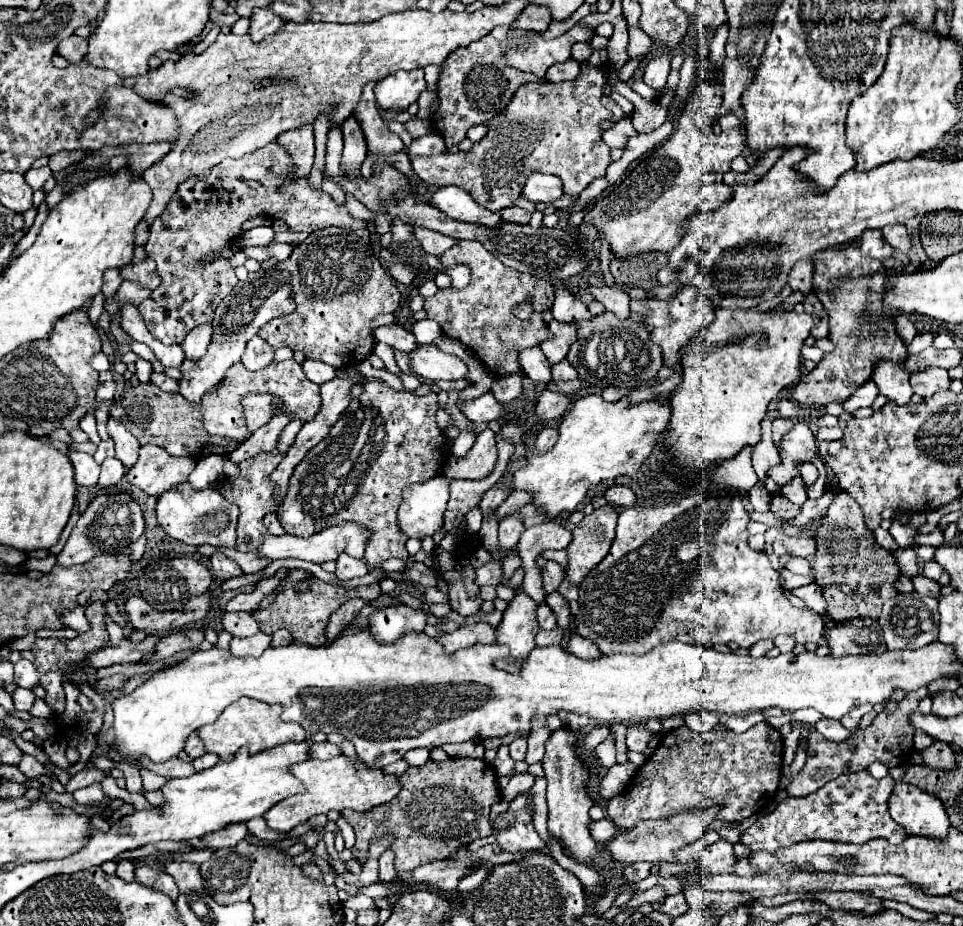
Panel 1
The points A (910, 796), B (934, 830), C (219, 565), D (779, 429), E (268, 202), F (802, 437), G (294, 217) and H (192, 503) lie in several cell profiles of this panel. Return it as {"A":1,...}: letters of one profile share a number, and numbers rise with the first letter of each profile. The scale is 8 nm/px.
{"A":1,"B":1,"C":2,"D":3,"E":4,"F":5,"G":4,"H":6}

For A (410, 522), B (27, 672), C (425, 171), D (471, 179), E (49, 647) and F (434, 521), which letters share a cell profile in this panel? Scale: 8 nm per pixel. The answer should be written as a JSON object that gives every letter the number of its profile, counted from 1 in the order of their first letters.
{"A":1,"B":2,"C":3,"D":3,"E":4,"F":1}

